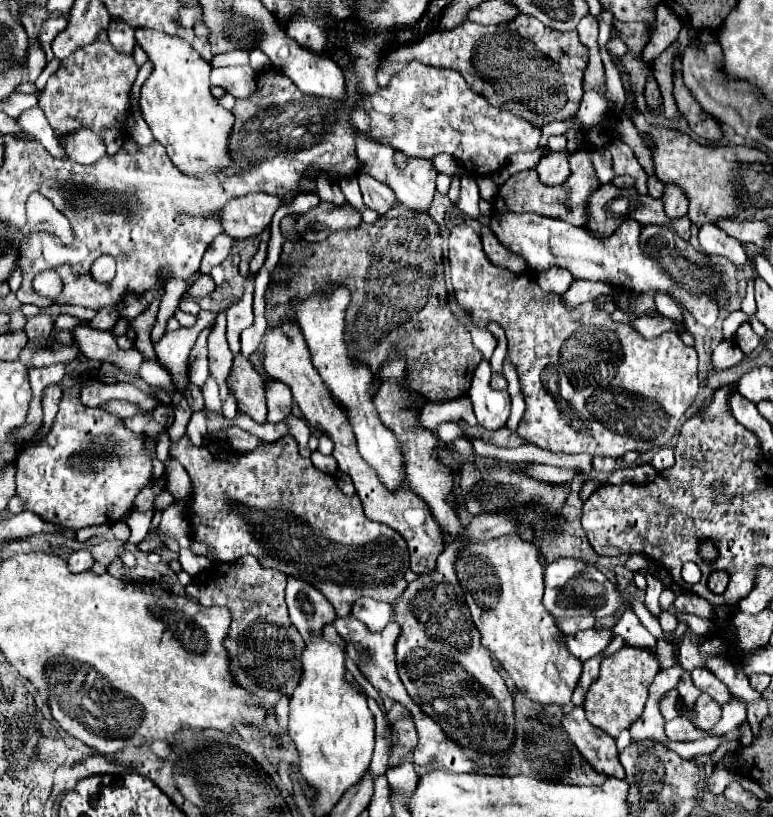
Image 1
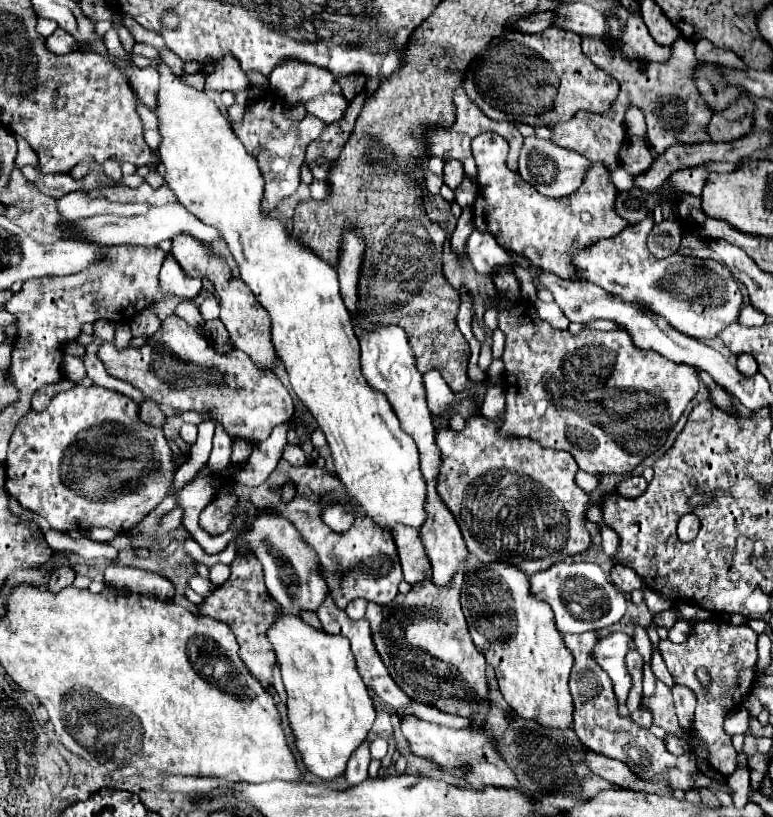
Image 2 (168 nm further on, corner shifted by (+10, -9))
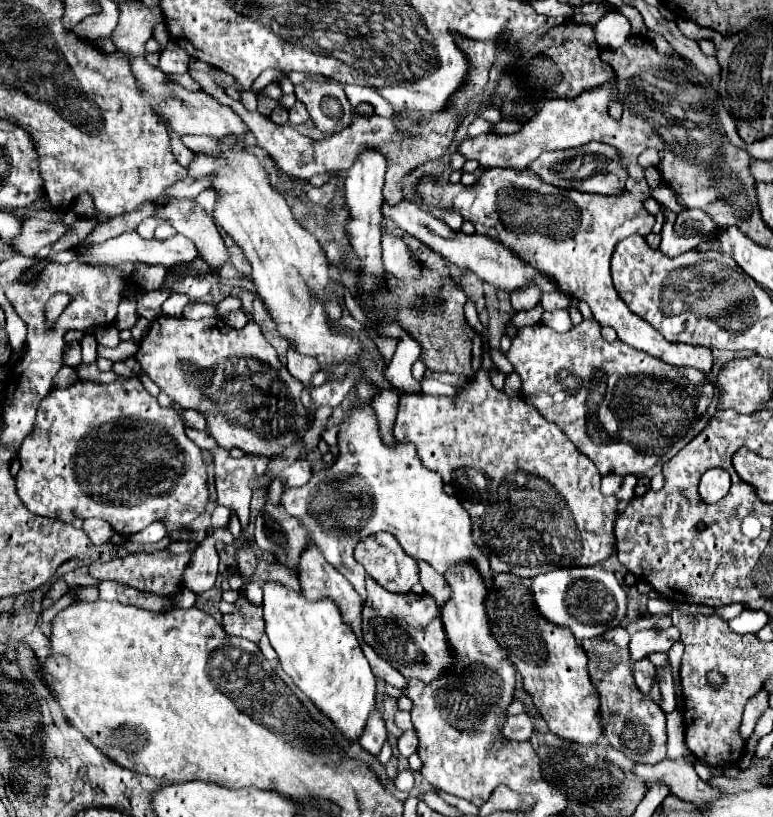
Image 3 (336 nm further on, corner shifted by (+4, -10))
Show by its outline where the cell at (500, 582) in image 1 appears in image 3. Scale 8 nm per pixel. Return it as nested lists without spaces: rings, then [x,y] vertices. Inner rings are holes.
[[[499,573],[487,595],[487,613],[493,625],[493,637],[523,675],[525,689],[531,693],[549,729],[561,739],[595,745],[603,737],[603,721],[599,713],[599,693],[587,671],[587,655],[567,627],[557,627],[539,615],[533,603],[531,579]]]

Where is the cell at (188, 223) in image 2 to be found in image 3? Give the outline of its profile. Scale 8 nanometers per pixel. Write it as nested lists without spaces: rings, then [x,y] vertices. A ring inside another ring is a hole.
[[[27,219],[21,223],[19,237],[11,243],[11,249],[19,255],[37,255],[49,243],[55,243],[67,231],[65,223],[49,223],[43,219]]]

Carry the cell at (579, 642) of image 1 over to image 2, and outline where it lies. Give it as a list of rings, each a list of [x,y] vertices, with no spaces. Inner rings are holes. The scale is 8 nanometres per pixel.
[[[613,632],[607,636],[599,636],[597,642],[599,644],[597,644],[597,648],[591,650],[591,656],[611,676],[613,688],[617,694],[617,702],[621,708],[619,714],[629,718],[629,710],[625,706],[627,694],[631,690],[631,676],[625,670],[625,654],[629,652],[629,648],[627,648],[629,636],[621,634],[621,632]]]

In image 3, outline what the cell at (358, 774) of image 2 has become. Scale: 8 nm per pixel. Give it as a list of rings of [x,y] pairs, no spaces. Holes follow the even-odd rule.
[[[375,705],[375,707],[373,707],[373,711],[369,713],[369,721],[367,721],[365,729],[363,729],[363,735],[361,735],[361,745],[363,745],[369,753],[377,755],[377,753],[381,751],[381,747],[383,747],[385,739],[387,739],[385,721],[383,721],[383,715],[381,715],[379,707]]]

